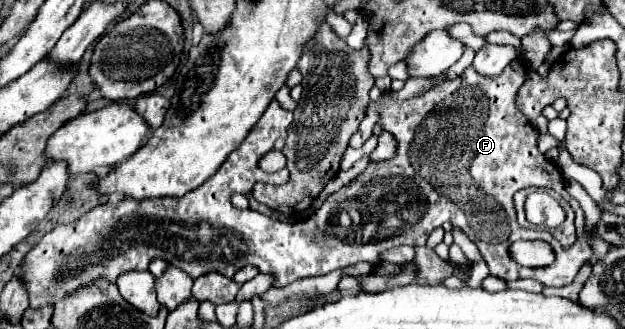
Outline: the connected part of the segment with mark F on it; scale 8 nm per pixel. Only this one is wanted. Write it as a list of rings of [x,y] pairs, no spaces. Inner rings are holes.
[[[516,59],[512,65],[508,65],[498,77],[486,77],[486,75],[480,75],[472,67],[466,67],[460,77],[430,89],[422,97],[414,97],[408,101],[380,101],[380,107],[378,107],[380,123],[398,141],[396,155],[388,161],[368,163],[364,173],[360,173],[354,181],[350,181],[340,191],[332,193],[312,217],[300,223],[280,223],[276,219],[270,219],[250,209],[248,211],[236,209],[230,203],[230,197],[234,193],[252,190],[256,181],[281,185],[289,179],[289,171],[278,171],[274,175],[268,175],[258,169],[258,159],[274,147],[274,141],[278,137],[286,137],[286,129],[292,123],[292,111],[282,109],[272,99],[272,103],[262,113],[262,117],[252,127],[252,131],[246,135],[242,145],[234,149],[228,155],[228,159],[222,163],[222,167],[216,171],[216,175],[208,179],[204,185],[200,185],[196,191],[180,199],[164,197],[164,199],[134,201],[126,197],[118,203],[104,203],[104,205],[94,207],[80,219],[66,225],[58,225],[56,229],[46,233],[42,241],[24,257],[24,267],[20,269],[20,277],[26,283],[26,289],[30,295],[30,307],[38,309],[42,305],[54,305],[56,299],[62,299],[64,295],[70,295],[78,287],[92,283],[96,277],[104,277],[110,283],[114,283],[120,273],[146,271],[150,259],[154,257],[160,257],[168,261],[170,265],[180,267],[192,279],[210,271],[222,273],[226,277],[234,277],[238,267],[250,263],[250,265],[256,265],[262,273],[274,273],[276,287],[286,287],[294,279],[326,275],[334,269],[356,265],[360,261],[378,265],[378,255],[382,251],[396,247],[400,243],[424,245],[428,235],[436,227],[440,227],[444,221],[450,221],[452,225],[460,227],[470,237],[470,241],[478,245],[484,261],[488,263],[490,275],[506,279],[506,281],[530,277],[550,287],[564,287],[572,283],[578,269],[594,253],[588,241],[582,237],[586,219],[584,219],[584,211],[580,203],[566,191],[560,169],[556,165],[552,167],[552,163],[548,163],[544,155],[538,151],[536,147],[538,131],[530,125],[528,119],[524,119],[524,115],[514,105],[516,93],[520,89],[520,83],[524,83],[526,73],[528,69],[522,59]],[[524,187],[552,189],[572,205],[572,209],[576,211],[576,229],[578,229],[578,239],[572,247],[566,249],[552,235],[540,235],[538,231],[520,227],[516,223],[514,193]],[[532,239],[548,241],[552,245],[556,253],[556,261],[550,267],[542,267],[542,269],[522,267],[510,257],[508,251],[512,243],[532,241]]]

